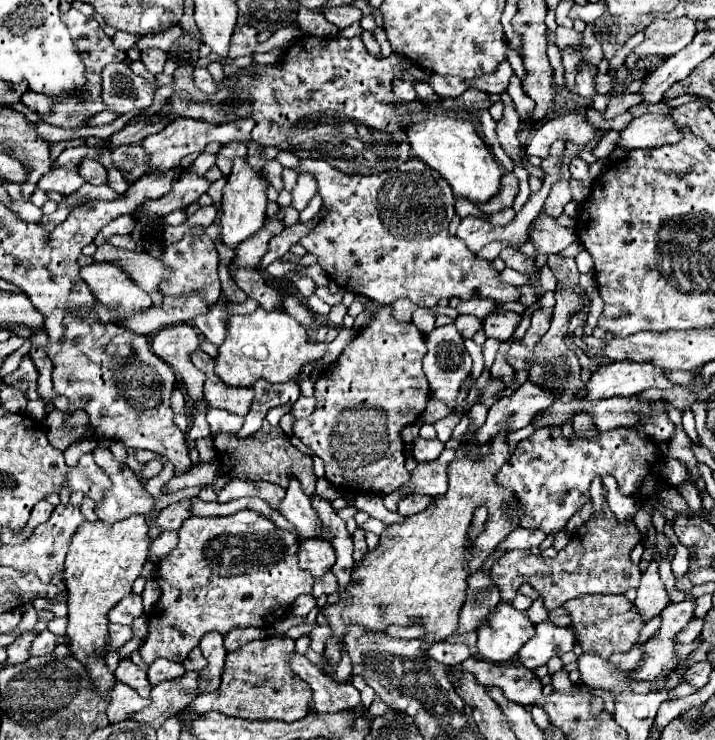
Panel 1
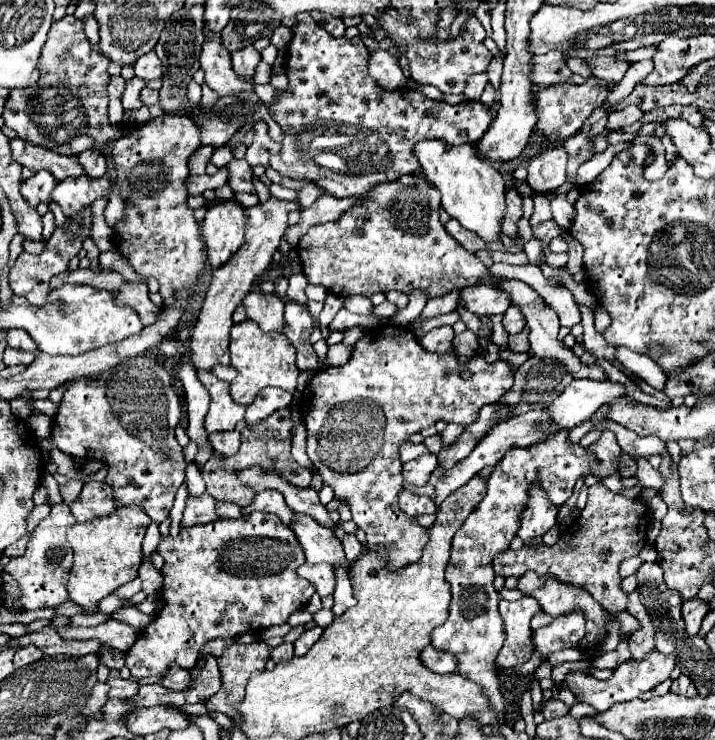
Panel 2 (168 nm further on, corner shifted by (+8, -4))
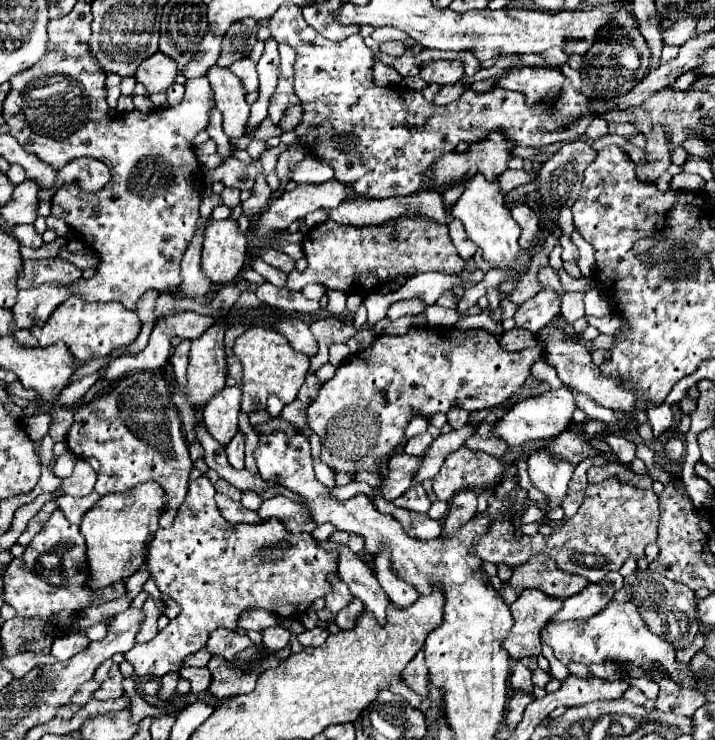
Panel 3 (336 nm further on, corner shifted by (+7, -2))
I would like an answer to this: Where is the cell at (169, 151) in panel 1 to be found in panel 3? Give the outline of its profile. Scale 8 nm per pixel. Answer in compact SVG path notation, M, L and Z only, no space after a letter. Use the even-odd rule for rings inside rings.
M77 3L69 15L53 19L47 25L47 53L29 71L23 71L21 75L15 75L11 79L11 93L3 103L3 119L9 125L11 135L25 151L35 153L39 159L51 163L55 169L61 169L71 159L83 155L103 159L103 163L111 167L111 181L101 191L87 193L77 185L61 185L53 195L51 213L61 217L71 229L75 229L81 239L101 257L95 275L87 281L77 283L77 293L89 301L117 301L135 311L141 295L147 289L167 291L181 283L179 261L197 231L203 189L203 173L193 151L193 139L201 129L207 127L209 109L215 103L207 77L199 77L187 81L185 99L175 107L151 113L131 111L127 113L127 123L121 117L109 117L105 99L107 73L97 63L87 45L87 39L91 35L89 25L91 5L87 3Z

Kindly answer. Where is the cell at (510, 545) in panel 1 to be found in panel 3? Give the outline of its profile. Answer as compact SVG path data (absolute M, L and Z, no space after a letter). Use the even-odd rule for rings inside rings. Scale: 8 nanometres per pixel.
M543 449L529 457L529 479L531 485L545 495L545 515L563 503L573 469L575 467L565 461L553 461Z

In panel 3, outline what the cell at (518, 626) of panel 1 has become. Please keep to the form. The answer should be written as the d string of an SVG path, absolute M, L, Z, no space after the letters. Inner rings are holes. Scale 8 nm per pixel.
M525 589L519 599L509 605L515 625L509 633L509 639L503 641L503 647L513 661L537 657L541 653L539 631L551 621L561 605L561 599L547 597L539 589Z

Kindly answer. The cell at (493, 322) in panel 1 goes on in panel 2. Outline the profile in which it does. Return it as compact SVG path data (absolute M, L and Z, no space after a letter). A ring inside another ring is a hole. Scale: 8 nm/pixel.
M512 305L506 313L504 313L504 329L514 335L514 333L520 333L526 325L524 325L524 317L520 313L520 309L516 309L516 305Z

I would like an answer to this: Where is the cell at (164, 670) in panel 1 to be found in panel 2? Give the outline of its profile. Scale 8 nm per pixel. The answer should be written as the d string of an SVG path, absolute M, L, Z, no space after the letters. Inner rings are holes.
M174 667L170 675L166 675L162 679L162 685L170 691L186 691L188 685L190 685L192 677L190 677L190 671L188 669L182 669L182 667Z

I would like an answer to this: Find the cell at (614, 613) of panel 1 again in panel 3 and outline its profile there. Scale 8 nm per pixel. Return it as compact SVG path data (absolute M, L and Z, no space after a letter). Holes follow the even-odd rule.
M535 555L533 559L529 559L521 567L513 569L511 579L507 583L503 583L501 597L509 605L519 597L519 593L523 589L537 587L545 595L565 601L565 599L577 595L579 591L583 591L587 583L589 581L579 575L569 575L569 573L559 571L557 565L553 563L553 559L545 559L541 555L539 557Z

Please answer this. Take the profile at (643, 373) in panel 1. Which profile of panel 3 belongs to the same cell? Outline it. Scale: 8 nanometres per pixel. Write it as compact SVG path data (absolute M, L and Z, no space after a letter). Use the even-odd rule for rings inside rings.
M569 387L551 389L539 397L529 397L521 403L517 403L513 409L505 413L505 417L499 419L493 433L507 441L507 445L523 445L527 441L539 441L539 439L551 439L557 437L561 431L565 431L571 425L573 413L575 413L575 397Z

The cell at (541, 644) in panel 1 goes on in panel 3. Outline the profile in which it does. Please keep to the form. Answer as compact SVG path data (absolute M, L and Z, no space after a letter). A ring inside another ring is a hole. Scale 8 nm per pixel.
M617 571L609 573L601 583L587 585L585 591L565 599L561 611L553 617L553 623L563 623L563 621L581 621L583 623L583 621L587 621L589 617L597 615L613 599L615 591L621 587L623 587L623 577Z

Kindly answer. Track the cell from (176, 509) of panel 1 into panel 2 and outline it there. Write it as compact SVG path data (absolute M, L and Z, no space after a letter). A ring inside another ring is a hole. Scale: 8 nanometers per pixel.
M204 493L200 497L188 497L184 517L182 517L182 527L192 527L198 523L212 523L220 519L216 513L216 499L210 493Z

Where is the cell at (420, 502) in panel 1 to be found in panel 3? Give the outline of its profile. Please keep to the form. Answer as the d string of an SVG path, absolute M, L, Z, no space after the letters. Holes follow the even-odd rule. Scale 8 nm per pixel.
M421 483L413 485L413 491L407 491L405 495L401 495L401 499L395 499L393 505L401 507L401 509L409 509L409 511L417 511L417 513L427 513L427 509L431 507L431 501L423 489Z

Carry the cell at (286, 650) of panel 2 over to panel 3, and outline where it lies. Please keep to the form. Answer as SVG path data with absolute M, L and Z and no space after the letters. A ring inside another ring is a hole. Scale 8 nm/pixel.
M269 627L263 631L263 645L271 651L285 649L289 645L289 631L285 627Z

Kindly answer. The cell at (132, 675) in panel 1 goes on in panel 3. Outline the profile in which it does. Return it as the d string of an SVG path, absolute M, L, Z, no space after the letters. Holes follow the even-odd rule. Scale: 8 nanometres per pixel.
M113 663L109 677L103 681L101 689L93 695L99 701L107 701L107 699L119 699L123 695L123 677L119 673L119 665Z

